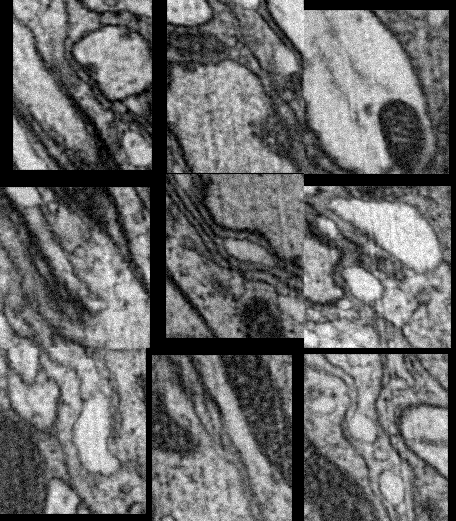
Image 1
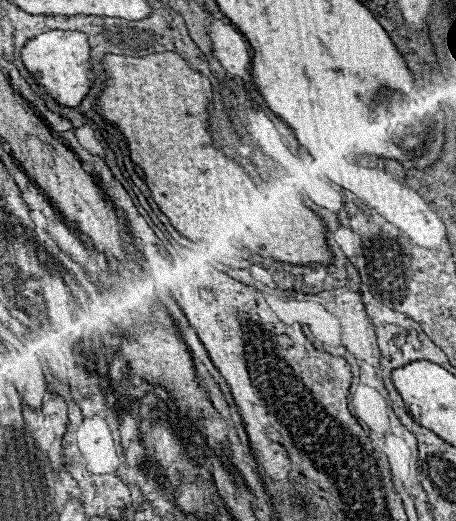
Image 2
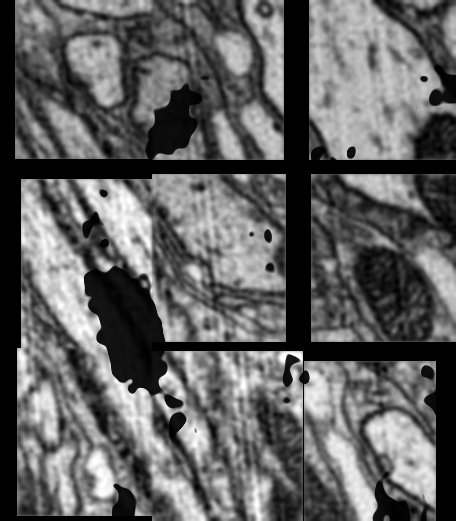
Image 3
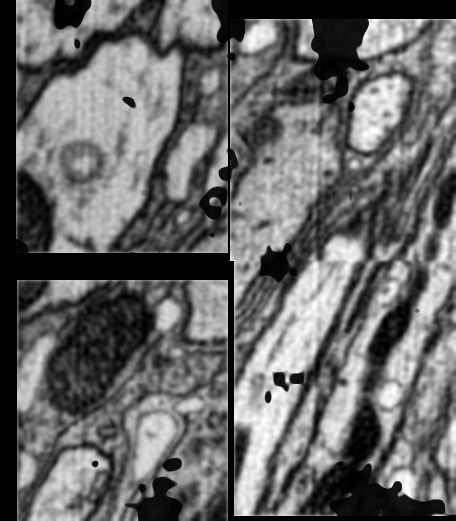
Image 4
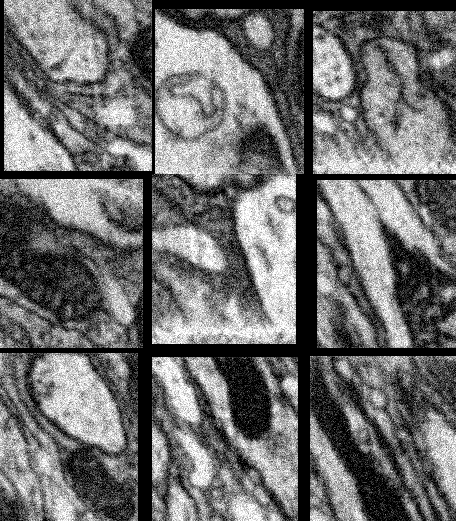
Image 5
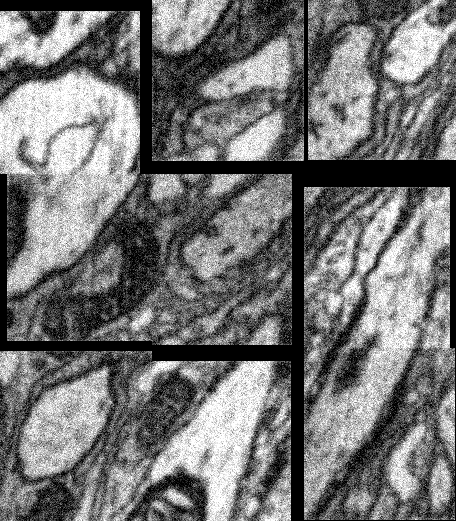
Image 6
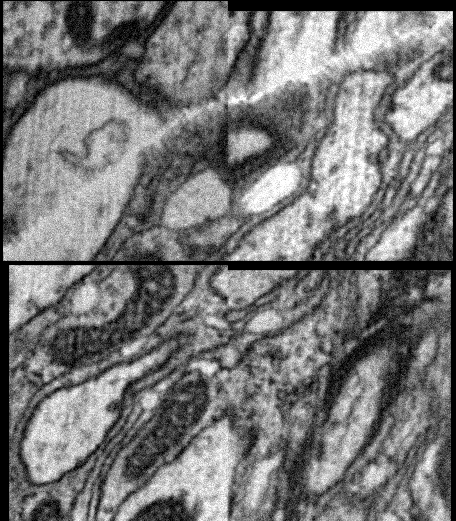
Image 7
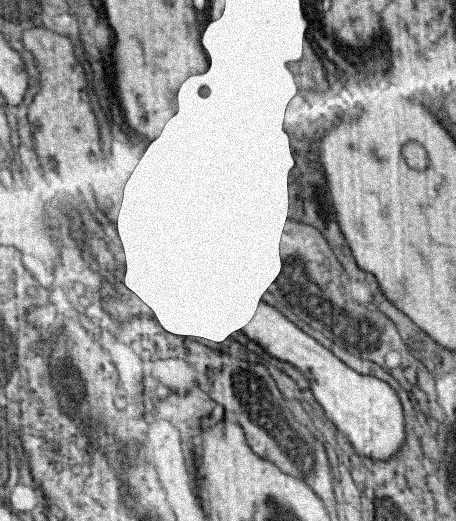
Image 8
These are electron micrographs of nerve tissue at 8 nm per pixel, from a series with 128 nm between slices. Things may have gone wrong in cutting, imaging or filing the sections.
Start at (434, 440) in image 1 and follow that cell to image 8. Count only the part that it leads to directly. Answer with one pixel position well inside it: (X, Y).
(368, 412)

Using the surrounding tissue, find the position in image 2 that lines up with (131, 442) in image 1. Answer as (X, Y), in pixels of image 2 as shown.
(141, 434)

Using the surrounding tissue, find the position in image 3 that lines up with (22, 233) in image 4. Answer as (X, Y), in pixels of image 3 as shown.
(450, 195)

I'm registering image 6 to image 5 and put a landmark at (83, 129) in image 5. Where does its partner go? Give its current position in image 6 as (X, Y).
(198, 327)

